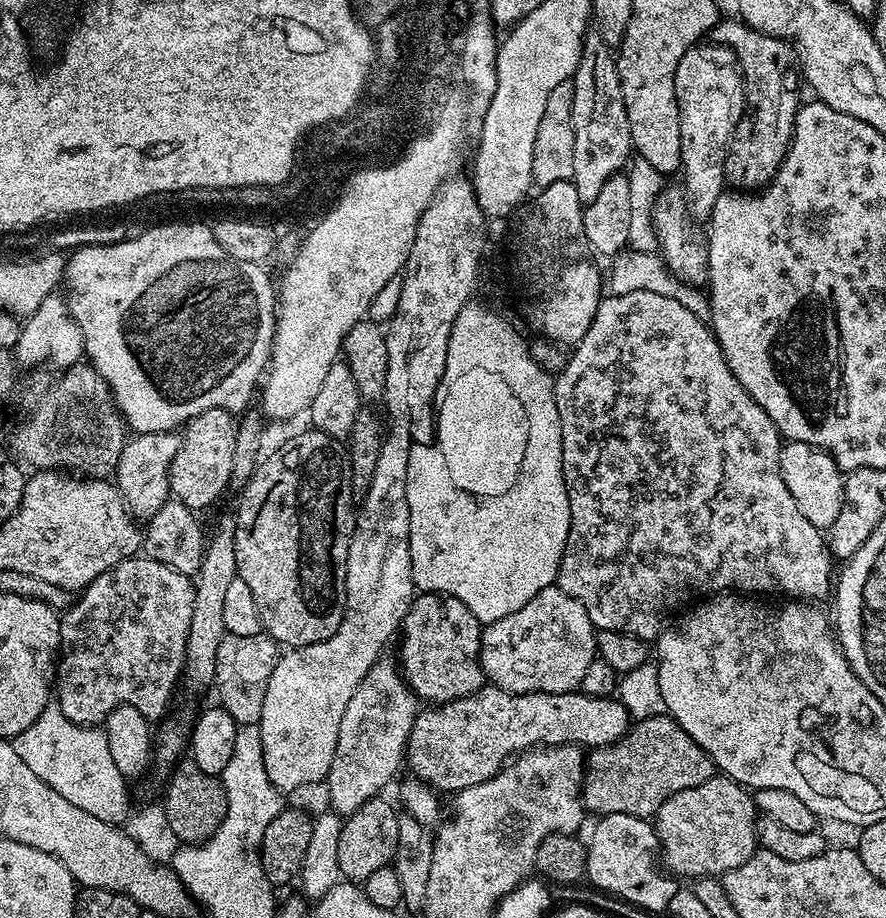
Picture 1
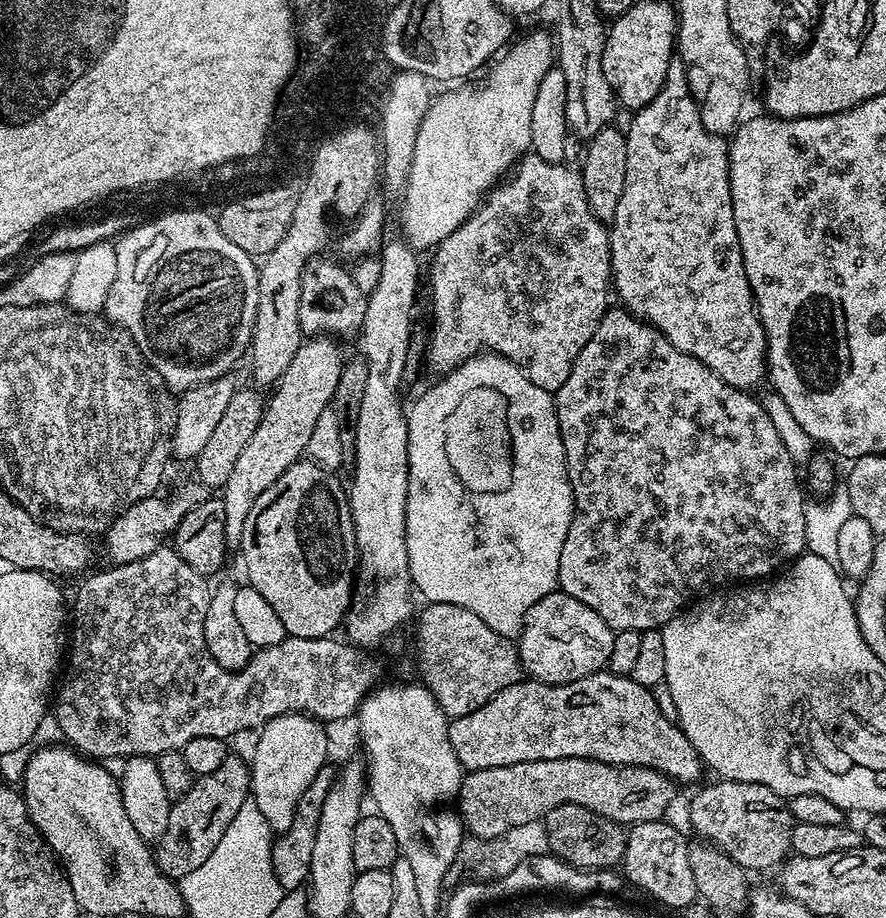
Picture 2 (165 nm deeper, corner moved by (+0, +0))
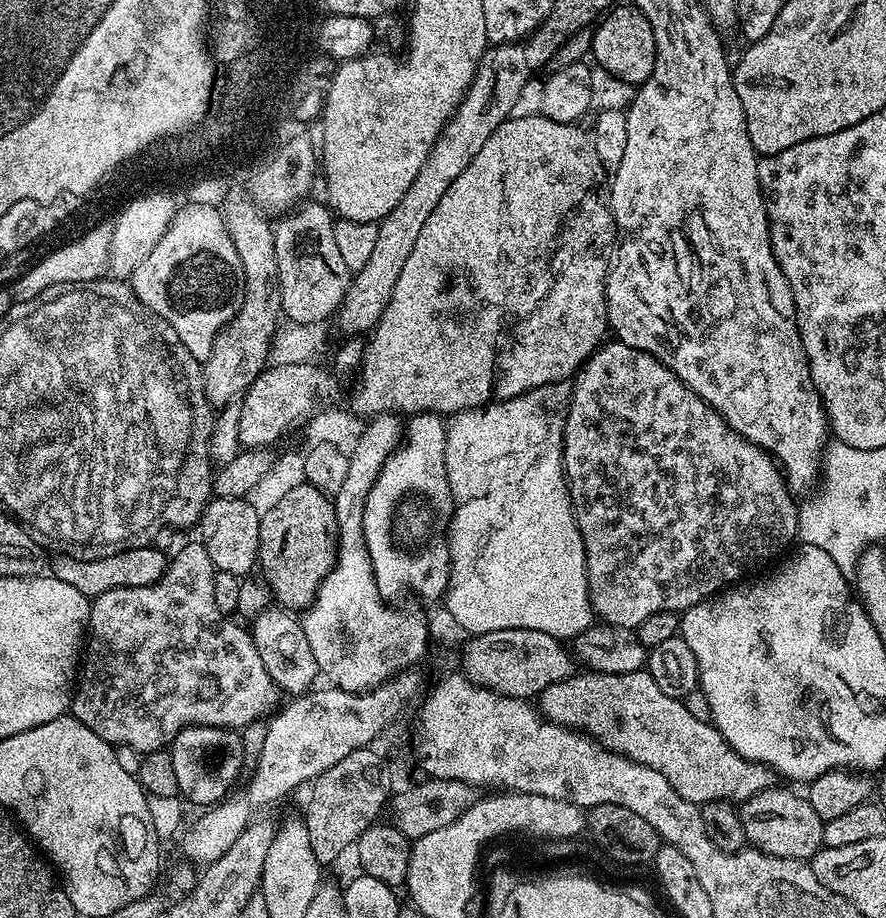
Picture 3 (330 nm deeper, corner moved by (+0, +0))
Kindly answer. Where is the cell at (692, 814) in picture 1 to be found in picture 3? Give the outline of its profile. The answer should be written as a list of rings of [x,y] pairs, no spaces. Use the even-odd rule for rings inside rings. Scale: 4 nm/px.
[[[773,786],[743,801],[738,811],[744,827],[744,839],[753,848],[778,858],[811,861],[824,847],[824,821],[814,814],[814,806],[803,795],[795,796],[781,786]]]

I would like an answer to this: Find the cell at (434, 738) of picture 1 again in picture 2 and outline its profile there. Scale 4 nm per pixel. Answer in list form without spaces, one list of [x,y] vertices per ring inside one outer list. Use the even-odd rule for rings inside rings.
[[[607,670],[565,684],[544,684],[540,680],[521,678],[514,686],[506,686],[506,690],[494,694],[486,706],[455,717],[448,725],[448,741],[454,746],[454,754],[458,754],[460,767],[468,772],[554,758],[590,758],[607,764],[653,768],[680,786],[694,783],[706,772],[698,750],[694,750],[679,723],[670,721],[659,710],[653,689],[642,687],[631,676],[619,676]]]

